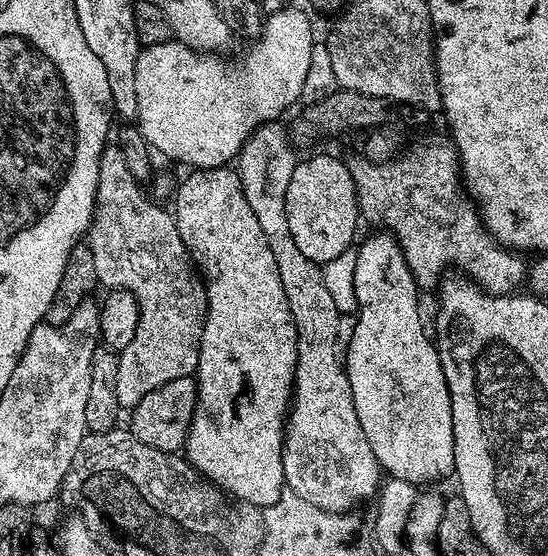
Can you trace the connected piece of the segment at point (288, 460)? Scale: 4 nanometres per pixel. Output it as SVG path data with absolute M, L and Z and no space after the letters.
M270 123L261 125L258 129L253 130L253 134L245 140L245 145L241 148L241 152L235 158L235 172L241 181L243 187L243 195L247 195L247 203L251 207L251 211L255 211L255 220L259 222L259 228L263 230L263 235L267 235L267 247L271 247L271 255L275 255L275 267L279 267L279 279L283 283L283 291L287 291L287 303L291 307L291 315L295 319L295 327L297 328L297 362L295 363L295 375L293 376L293 396L287 414L287 424L285 427L285 442L283 443L283 475L285 476L285 485L288 492L299 495L299 499L307 499L307 503L311 503L320 509L326 509L332 513L344 513L357 507L360 501L365 501L374 496L378 492L379 486L383 481L383 470L381 464L375 459L375 451L371 451L371 443L367 443L367 435L363 435L363 427L359 427L359 415L355 415L355 399L351 399L351 383L347 379L343 368L342 358L339 356L339 345L337 349L337 320L339 314L335 307L335 302L331 300L331 295L327 291L327 287L323 284L323 275L321 274L321 265L315 261L309 261L307 255L303 255L303 251L299 251L295 239L291 239L291 227L287 227L287 211L285 210L285 200L287 199L287 183L291 183L291 175L295 171L299 160L298 154L293 154L294 148L291 146L290 136L287 129L281 126L281 123Z

